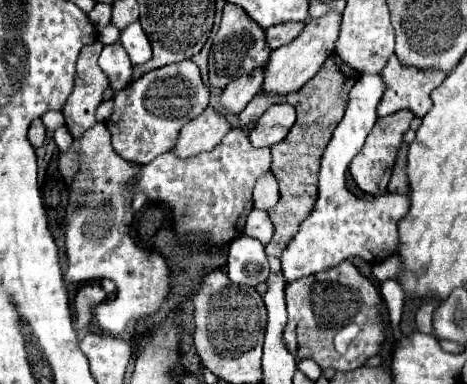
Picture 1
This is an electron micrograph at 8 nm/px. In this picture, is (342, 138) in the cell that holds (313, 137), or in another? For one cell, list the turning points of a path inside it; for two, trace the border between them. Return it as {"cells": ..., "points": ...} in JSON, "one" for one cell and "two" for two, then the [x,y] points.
{"cells":"two","points":[[319,192],[318,179],[323,152],[331,141],[335,128],[343,119],[347,109],[350,89],[355,85]]}

